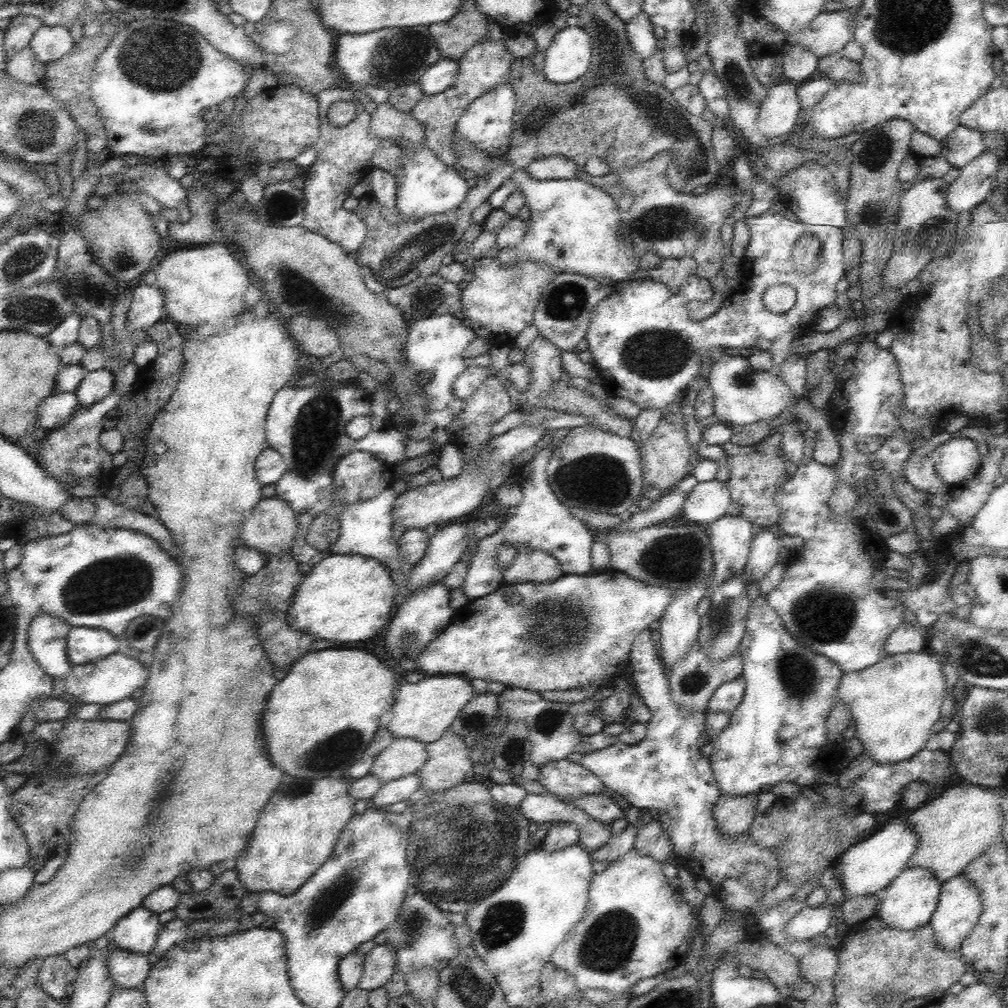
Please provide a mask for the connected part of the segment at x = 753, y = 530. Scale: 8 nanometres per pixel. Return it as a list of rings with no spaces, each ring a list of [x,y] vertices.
[[[744,515],[720,516],[710,524],[709,543],[713,552],[714,572],[711,590],[736,576],[746,566],[753,538],[764,527],[752,524]]]

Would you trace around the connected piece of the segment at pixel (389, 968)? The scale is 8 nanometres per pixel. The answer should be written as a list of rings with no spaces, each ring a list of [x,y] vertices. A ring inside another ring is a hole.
[[[386,942],[376,945],[365,956],[363,974],[357,988],[370,992],[384,987],[396,970],[396,947]]]

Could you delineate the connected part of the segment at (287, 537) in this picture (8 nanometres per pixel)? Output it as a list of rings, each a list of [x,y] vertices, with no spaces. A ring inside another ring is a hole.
[[[272,496],[271,498],[262,498],[252,512],[244,519],[241,524],[240,538],[245,546],[261,550],[268,558],[289,552],[292,546],[292,540],[296,536],[296,513],[292,508],[280,498]]]

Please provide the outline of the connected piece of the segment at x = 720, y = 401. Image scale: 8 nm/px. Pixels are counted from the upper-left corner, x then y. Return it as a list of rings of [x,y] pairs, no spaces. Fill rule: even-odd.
[[[723,353],[720,361],[716,362],[712,366],[712,370],[708,371],[710,374],[708,376],[710,388],[714,391],[714,412],[716,418],[719,418],[719,423],[726,424],[727,426],[736,424],[744,427],[753,423],[772,420],[794,402],[791,391],[778,374],[752,369],[748,358],[744,358],[744,356],[726,356]]]

